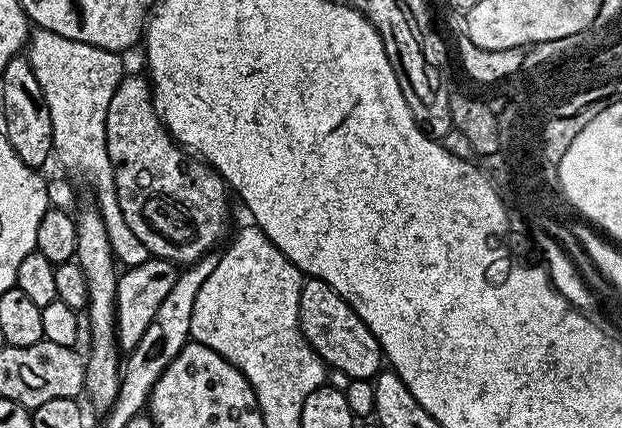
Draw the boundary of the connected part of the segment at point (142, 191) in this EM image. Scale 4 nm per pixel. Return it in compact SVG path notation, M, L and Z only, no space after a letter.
M127 74L118 83L116 93L112 93L112 101L108 105L108 117L106 118L106 148L108 149L108 157L112 161L112 169L114 170L114 184L116 185L116 197L120 201L120 213L124 213L124 221L128 221L128 229L132 229L132 233L136 233L136 237L140 237L140 241L144 241L144 245L150 251L151 256L156 259L168 259L175 265L189 265L201 259L203 255L211 252L214 245L218 241L218 237L222 233L224 223L226 221L226 195L228 196L228 188L226 182L218 176L217 171L208 164L202 162L201 159L193 154L187 153L183 148L175 143L174 138L170 136L162 120L154 111L154 100L152 98L152 88L149 78L138 75Z

